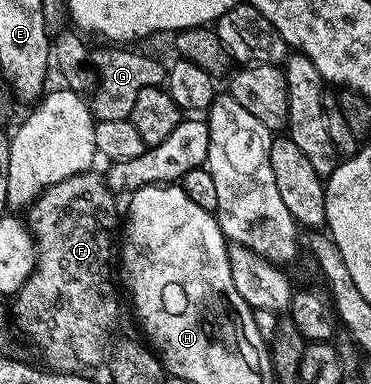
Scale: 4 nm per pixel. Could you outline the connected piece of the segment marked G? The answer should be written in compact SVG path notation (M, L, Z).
M125 46L94 47L91 52L91 64L95 69L95 87L91 93L92 113L97 120L127 120L135 110L135 98L148 88L164 85L167 80L167 68L153 56L144 56L141 52L128 52Z

